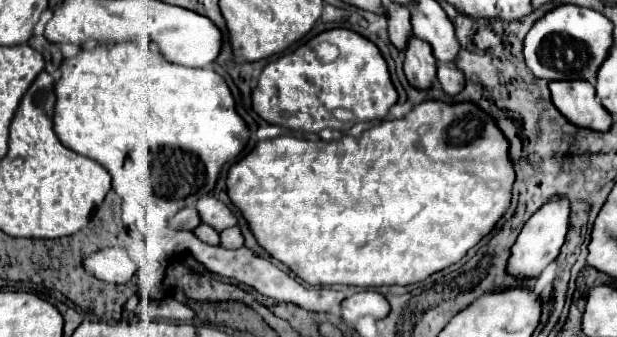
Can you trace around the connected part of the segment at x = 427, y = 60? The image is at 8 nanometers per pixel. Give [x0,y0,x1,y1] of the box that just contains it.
[405,37,437,91]

